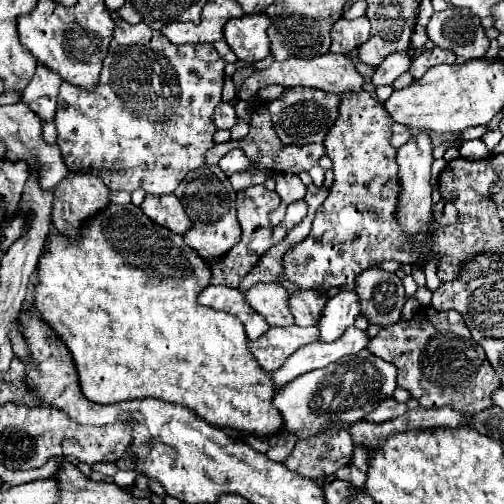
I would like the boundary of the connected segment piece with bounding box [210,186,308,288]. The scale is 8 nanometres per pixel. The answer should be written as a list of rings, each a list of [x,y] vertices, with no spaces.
[[[250,186],[250,188],[242,190],[242,192],[238,192],[238,196],[236,196],[236,210],[238,210],[238,222],[242,226],[242,238],[236,244],[236,248],[232,248],[224,258],[220,258],[216,264],[210,262],[210,268],[212,268],[210,284],[224,284],[224,286],[230,286],[230,288],[238,288],[240,280],[258,264],[260,256],[264,256],[280,240],[284,240],[284,236],[296,224],[300,224],[300,220],[308,212],[308,206],[306,206],[304,200],[292,202],[292,204],[288,204],[284,220],[278,226],[274,226],[274,224],[270,224],[268,214],[272,210],[276,210],[278,206],[280,206],[280,196],[274,190],[266,190],[264,186]]]

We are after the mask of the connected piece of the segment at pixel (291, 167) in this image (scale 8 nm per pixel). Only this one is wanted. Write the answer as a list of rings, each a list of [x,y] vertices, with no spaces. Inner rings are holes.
[[[260,104],[260,106],[254,108],[248,136],[246,136],[244,140],[240,140],[240,142],[230,140],[230,142],[226,142],[226,144],[216,144],[216,146],[212,146],[212,148],[208,150],[208,154],[206,154],[206,164],[208,164],[208,166],[210,166],[210,164],[216,166],[218,160],[220,160],[226,152],[230,152],[232,148],[242,148],[252,164],[264,164],[264,168],[268,168],[270,172],[282,172],[282,174],[286,174],[286,172],[292,172],[292,174],[308,172],[308,170],[318,162],[318,158],[324,156],[324,146],[322,146],[322,144],[304,144],[304,146],[290,144],[290,146],[284,146],[284,144],[280,142],[280,138],[276,136],[274,128],[272,128],[270,114],[268,114],[266,104]]]

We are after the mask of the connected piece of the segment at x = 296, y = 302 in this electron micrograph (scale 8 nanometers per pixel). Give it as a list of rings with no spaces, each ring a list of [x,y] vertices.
[[[304,290],[304,292],[298,292],[298,294],[292,294],[290,296],[290,310],[294,314],[294,320],[298,326],[316,326],[316,320],[320,320],[320,308],[324,308],[324,304],[328,302],[328,296],[318,292],[314,294],[312,290]]]

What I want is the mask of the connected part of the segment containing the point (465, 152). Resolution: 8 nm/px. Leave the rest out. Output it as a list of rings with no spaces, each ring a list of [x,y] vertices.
[[[470,140],[470,142],[464,142],[460,146],[460,154],[468,160],[484,160],[484,156],[488,158],[488,154],[492,154],[482,140]]]

